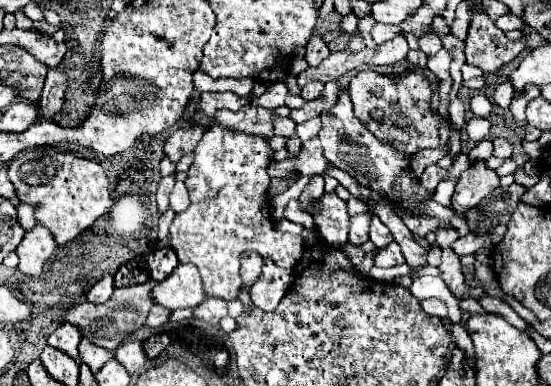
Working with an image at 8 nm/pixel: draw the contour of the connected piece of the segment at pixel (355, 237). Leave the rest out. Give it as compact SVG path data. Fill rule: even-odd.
M355 214L351 216L351 226L349 226L349 242L353 244L363 244L369 240L369 228L371 228L371 218L373 214Z

